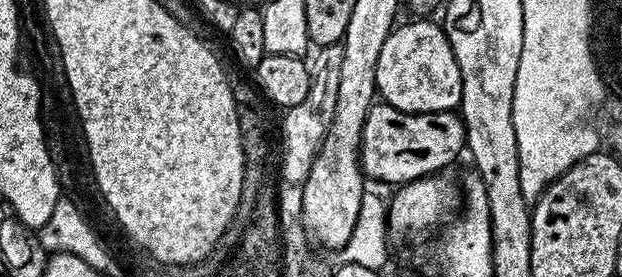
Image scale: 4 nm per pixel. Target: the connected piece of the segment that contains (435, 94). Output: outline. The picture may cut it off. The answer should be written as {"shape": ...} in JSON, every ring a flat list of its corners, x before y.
{"shape":[[428,18,412,19,416,20,393,27,386,42,382,42,382,54,378,54,376,71,376,90,379,99,403,112,450,112,459,109,462,98,462,74,443,27,439,23,431,24]]}

